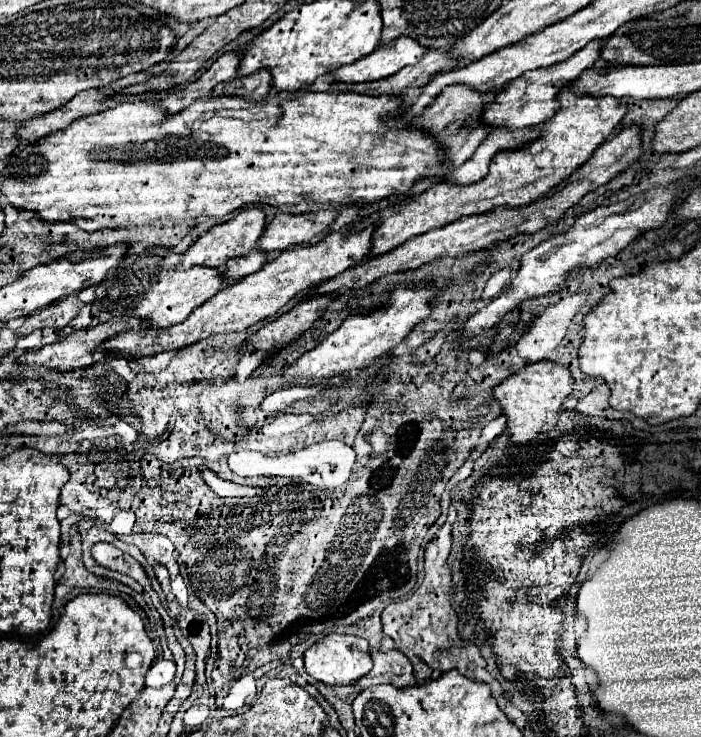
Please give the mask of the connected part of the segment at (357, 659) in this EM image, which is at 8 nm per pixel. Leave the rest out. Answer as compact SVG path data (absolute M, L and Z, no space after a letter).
M326 635L322 641L314 643L304 653L304 669L310 677L326 683L326 685L350 685L356 683L360 677L364 677L372 669L370 659L370 645L366 639L354 637L354 635Z

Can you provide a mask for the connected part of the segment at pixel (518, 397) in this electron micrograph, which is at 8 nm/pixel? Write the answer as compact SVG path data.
M538 361L524 365L518 373L504 379L496 389L494 397L500 403L504 415L508 417L508 431L512 443L526 443L536 439L540 433L546 433L558 423L558 413L562 401L572 393L574 379L570 377L568 367L552 363L552 361Z

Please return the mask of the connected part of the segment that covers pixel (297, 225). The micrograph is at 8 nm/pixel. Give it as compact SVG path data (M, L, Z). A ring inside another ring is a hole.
M322 207L320 211L310 211L302 215L276 213L276 217L264 227L264 233L258 241L258 249L264 253L274 253L304 245L314 235L322 233L336 219L336 215L336 207Z

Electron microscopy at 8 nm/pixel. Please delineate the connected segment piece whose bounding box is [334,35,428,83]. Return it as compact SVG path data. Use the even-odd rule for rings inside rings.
M402 35L394 39L394 43L382 45L364 59L358 59L352 65L340 67L336 73L336 81L344 83L364 83L364 81L378 81L398 73L406 65L414 65L422 59L428 47L414 43L414 39Z

